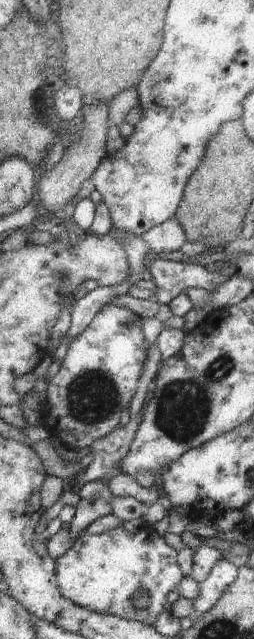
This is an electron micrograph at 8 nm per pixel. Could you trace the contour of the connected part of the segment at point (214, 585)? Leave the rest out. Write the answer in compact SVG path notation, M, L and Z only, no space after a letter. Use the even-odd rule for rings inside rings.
M221 559L215 564L210 576L199 583L201 594L193 601L197 613L209 612L219 602L225 590L237 580L238 569L229 559Z

